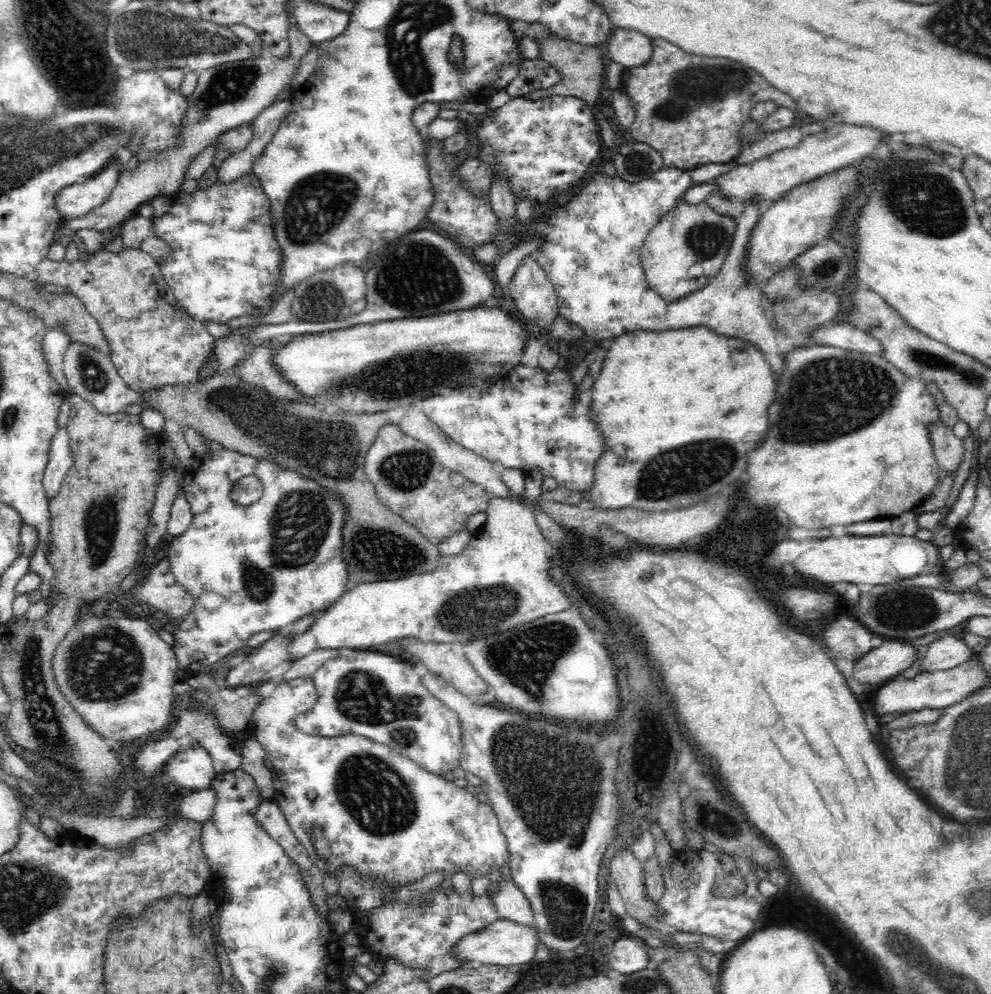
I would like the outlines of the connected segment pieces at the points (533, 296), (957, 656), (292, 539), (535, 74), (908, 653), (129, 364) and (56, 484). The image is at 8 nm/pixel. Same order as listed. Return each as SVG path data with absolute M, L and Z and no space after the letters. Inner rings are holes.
M535 255L525 256L507 287L524 321L536 329L548 329L559 315L557 292Z
M946 632L929 645L928 652L923 656L920 672L948 671L962 665L972 658L972 650L965 645L959 636Z
M214 448L208 455L196 457L194 464L184 470L182 483L186 499L192 507L194 513L190 526L180 536L171 538L169 546L170 571L173 572L175 579L182 584L184 588L194 597L194 607L191 614L181 623L178 624L174 634L174 652L179 662L179 671L188 670L198 674L202 666L214 664L232 650L238 648L246 649L248 640L257 634L266 630L285 630L288 626L301 620L304 616L310 614L320 614L325 609L330 608L346 592L350 585L347 582L348 570L346 570L345 558L342 558L342 538L341 530L345 521L345 504L335 496L330 494L327 488L324 488L315 480L310 480L293 470L286 470L272 462L271 460L260 460L256 456L246 456L245 453L234 452L228 448ZM256 475L262 481L263 495L258 502L250 506L238 505L230 500L230 488L234 486L241 478L245 476Z
M541 58L524 59L516 78L503 90L506 90L511 98L525 97L533 90L550 88L560 79L561 74Z
M884 640L880 648L873 648L866 652L861 659L854 661L852 678L862 684L880 686L880 682L887 683L899 678L902 673L914 664L917 647L911 643Z
M124 247L119 253L104 248L88 255L86 260L72 263L65 260L52 261L46 257L37 265L38 280L44 285L58 285L84 303L86 310L98 321L102 334L111 346L109 357L117 373L134 392L142 395L166 384L196 381L202 363L211 355L215 338L208 333L204 322L188 316L179 306L161 274L158 261L138 248Z
M58 428L58 432L52 436L50 450L48 450L48 462L45 468L42 482L47 499L54 500L62 488L62 480L72 468L74 457L70 452L70 437L66 428Z

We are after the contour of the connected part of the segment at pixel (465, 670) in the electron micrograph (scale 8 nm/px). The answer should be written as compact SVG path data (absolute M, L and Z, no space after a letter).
M408 637L400 642L400 648L410 658L418 658L418 662L425 664L430 673L467 697L491 689L490 685L476 673L462 646L456 643L426 643Z

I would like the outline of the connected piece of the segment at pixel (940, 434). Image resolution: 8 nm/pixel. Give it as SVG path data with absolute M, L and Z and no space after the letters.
M934 421L927 428L932 443L933 455L944 472L955 472L959 469L963 456L963 444L953 433L952 428L940 421Z

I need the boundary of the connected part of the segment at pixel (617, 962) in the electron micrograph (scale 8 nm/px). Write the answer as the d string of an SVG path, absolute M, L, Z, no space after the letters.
M628 933L621 935L614 943L610 954L610 966L621 975L641 971L648 964L649 945Z

